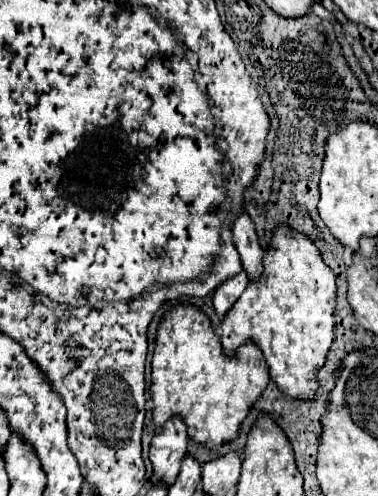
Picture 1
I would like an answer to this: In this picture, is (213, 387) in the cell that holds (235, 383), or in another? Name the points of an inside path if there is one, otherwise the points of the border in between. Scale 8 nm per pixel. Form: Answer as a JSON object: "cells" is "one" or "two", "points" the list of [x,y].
{"cells":"one","points":[[224,385]]}

